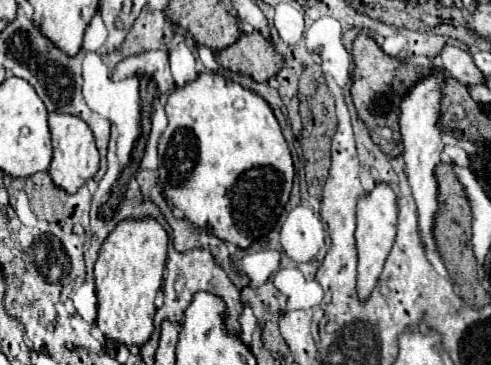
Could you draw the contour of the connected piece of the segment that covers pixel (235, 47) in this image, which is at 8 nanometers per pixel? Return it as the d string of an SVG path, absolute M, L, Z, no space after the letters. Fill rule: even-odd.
M253 31L249 35L243 33L233 45L217 51L215 59L221 67L251 75L255 81L267 81L269 77L277 75L285 63L273 43L259 31Z

